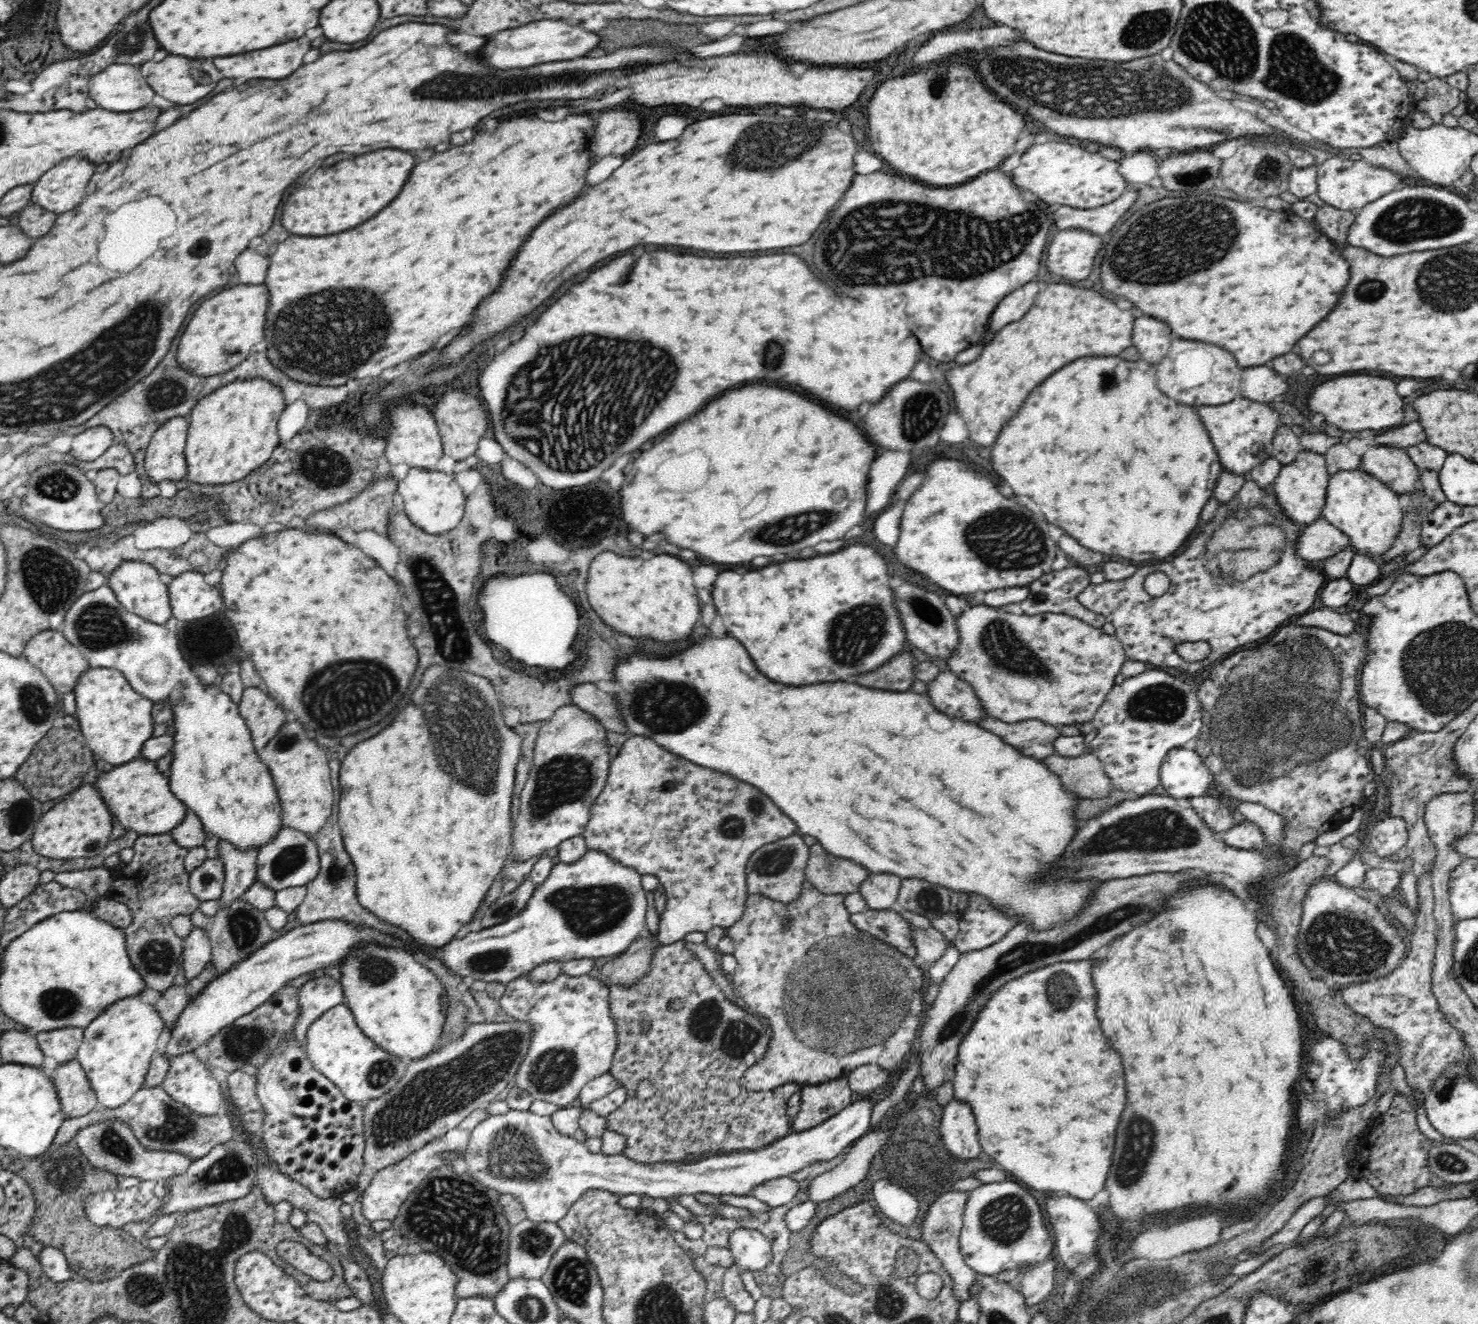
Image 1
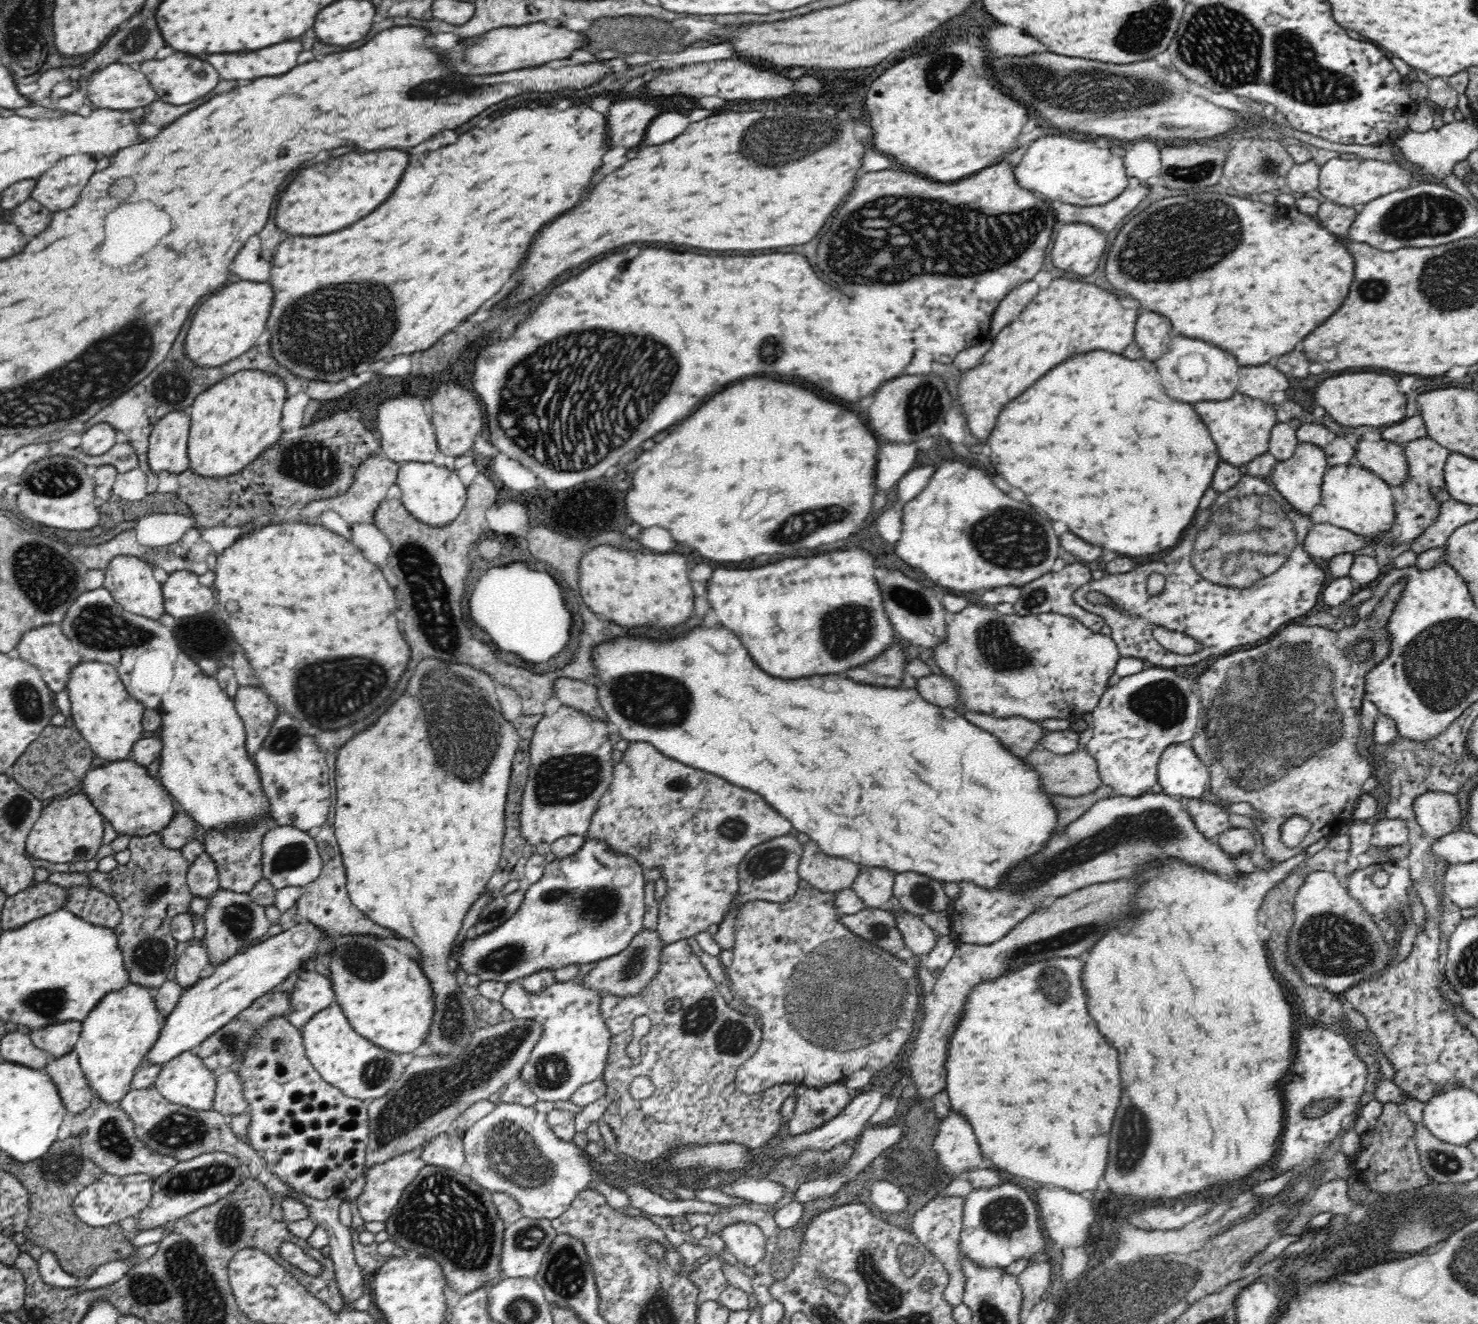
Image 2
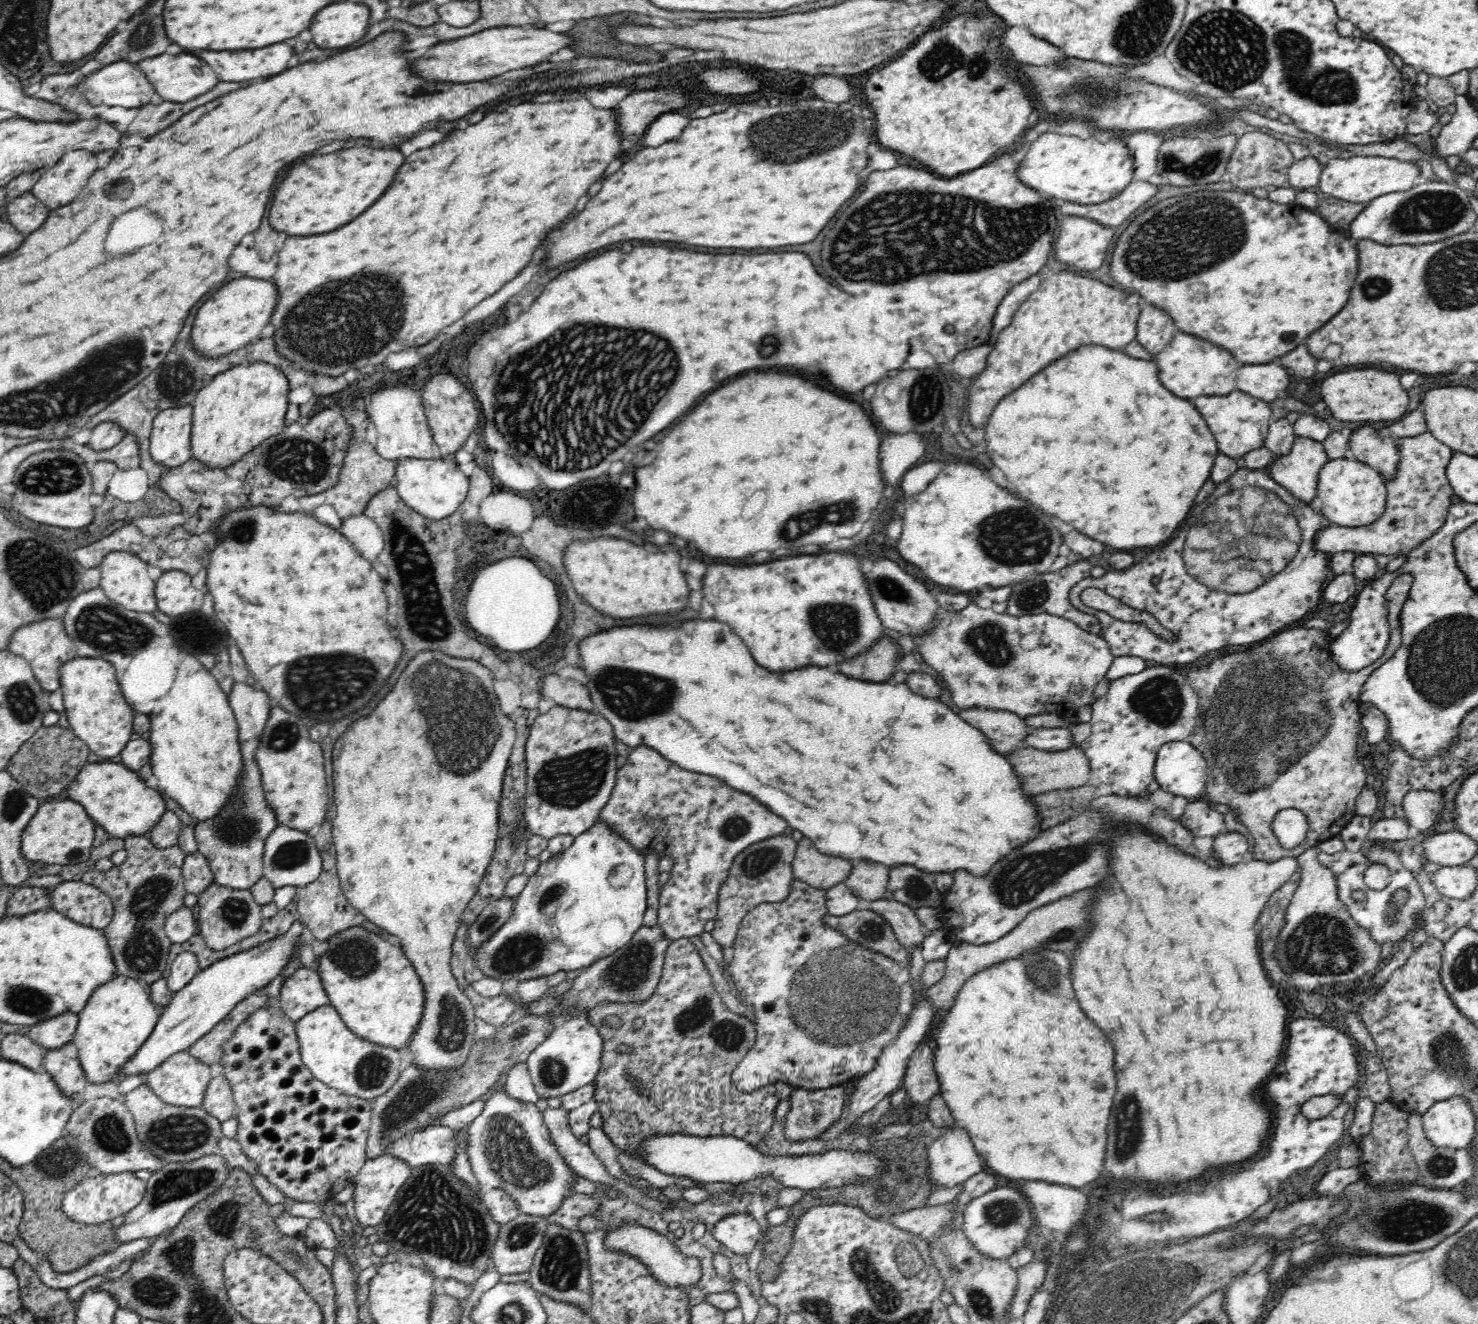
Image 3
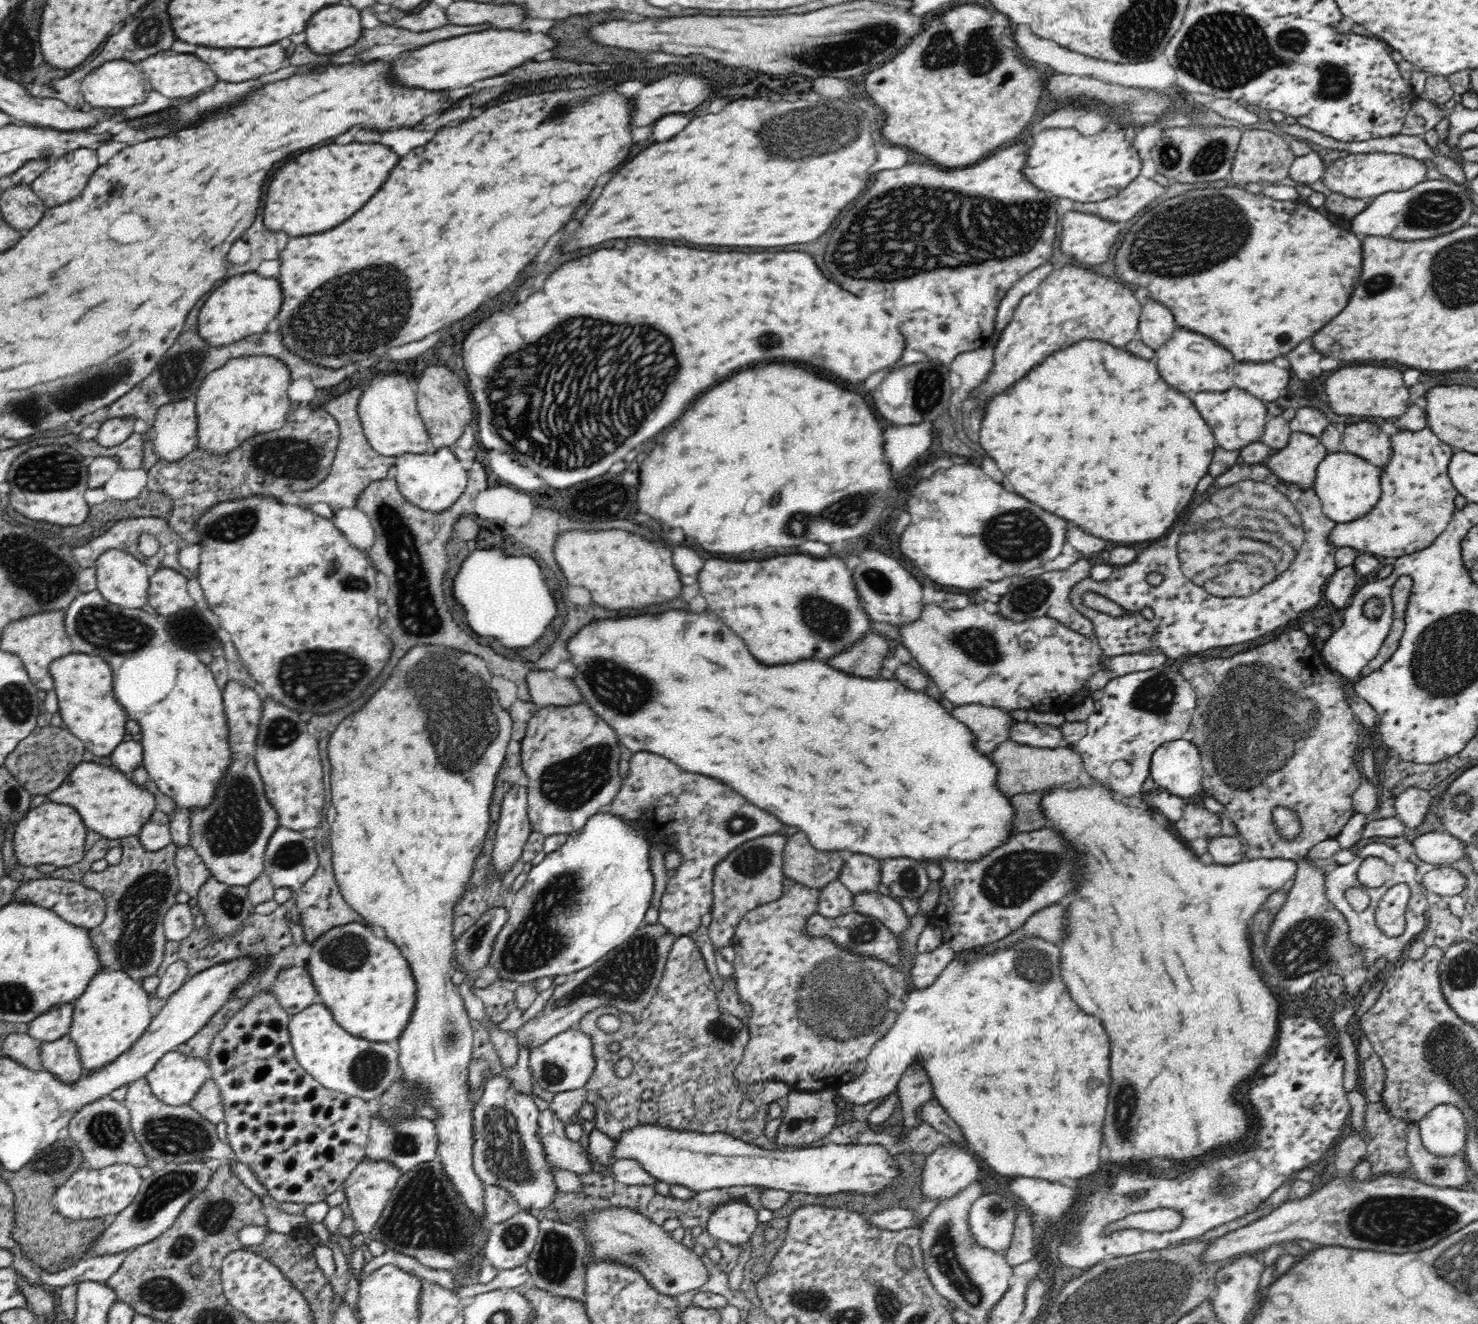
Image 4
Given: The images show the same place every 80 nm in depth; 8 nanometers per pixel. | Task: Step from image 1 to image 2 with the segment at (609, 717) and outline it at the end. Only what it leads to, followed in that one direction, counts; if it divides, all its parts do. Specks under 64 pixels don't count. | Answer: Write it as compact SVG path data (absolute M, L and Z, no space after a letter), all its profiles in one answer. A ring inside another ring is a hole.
M558 678L553 682L553 696L560 699L562 705L608 722L605 711L599 704L597 688L594 685L588 686L582 680L570 678Z

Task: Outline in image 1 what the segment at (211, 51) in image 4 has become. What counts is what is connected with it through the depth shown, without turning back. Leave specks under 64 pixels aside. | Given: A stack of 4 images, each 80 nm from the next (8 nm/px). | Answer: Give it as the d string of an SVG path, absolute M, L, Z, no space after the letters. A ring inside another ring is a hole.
M298 38L298 40L278 44L258 52L244 52L240 56L214 58L214 64L226 78L282 80L304 64L302 56L308 50L310 50L310 40Z

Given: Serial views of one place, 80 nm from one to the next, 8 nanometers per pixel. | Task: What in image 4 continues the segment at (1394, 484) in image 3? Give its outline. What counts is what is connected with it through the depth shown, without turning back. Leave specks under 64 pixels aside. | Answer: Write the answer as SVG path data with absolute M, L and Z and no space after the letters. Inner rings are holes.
M1429 425L1418 432L1393 427L1388 431L1392 449L1387 464L1381 468L1378 502L1356 520L1337 523L1329 539L1338 547L1350 546L1359 552L1395 560L1430 546L1446 530L1458 492L1447 473L1455 450L1446 446Z

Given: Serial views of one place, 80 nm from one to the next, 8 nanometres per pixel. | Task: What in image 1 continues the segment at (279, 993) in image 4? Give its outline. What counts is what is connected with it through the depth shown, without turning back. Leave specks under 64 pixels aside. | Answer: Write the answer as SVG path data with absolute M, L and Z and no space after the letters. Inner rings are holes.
M328 976L311 977L298 988L298 1018L294 1022L298 1044L305 1050L308 1026L326 1010L345 1004L338 980Z

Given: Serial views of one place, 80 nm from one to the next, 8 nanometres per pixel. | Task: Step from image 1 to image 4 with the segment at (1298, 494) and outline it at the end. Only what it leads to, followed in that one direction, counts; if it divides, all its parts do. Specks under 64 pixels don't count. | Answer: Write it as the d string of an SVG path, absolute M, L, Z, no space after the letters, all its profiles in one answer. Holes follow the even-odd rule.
M1291 431L1286 446L1274 450L1263 465L1286 482L1310 488L1314 484L1316 468L1326 454L1326 447L1318 436Z

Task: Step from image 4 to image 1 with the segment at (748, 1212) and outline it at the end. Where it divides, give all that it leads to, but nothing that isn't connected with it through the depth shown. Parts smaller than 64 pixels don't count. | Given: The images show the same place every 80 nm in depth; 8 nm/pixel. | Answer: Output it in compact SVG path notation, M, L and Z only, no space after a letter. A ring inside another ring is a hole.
M738 1228L728 1237L735 1265L745 1270L762 1270L772 1260L771 1242L757 1229Z

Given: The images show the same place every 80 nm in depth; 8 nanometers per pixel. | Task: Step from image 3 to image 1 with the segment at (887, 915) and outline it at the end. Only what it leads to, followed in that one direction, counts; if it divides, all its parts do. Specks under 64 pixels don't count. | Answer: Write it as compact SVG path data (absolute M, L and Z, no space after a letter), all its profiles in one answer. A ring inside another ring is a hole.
M909 924L909 934L916 954L930 964L944 954L949 944L944 935L934 927L914 927Z

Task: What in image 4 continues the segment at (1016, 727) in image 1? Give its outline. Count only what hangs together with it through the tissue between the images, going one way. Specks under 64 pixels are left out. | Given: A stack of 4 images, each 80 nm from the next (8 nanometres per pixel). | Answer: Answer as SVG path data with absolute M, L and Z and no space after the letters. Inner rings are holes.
M978 704L956 706L950 711L950 715L967 726L974 738L972 745L981 753L992 752L998 744L1008 741L1010 724L1015 720L1006 710Z

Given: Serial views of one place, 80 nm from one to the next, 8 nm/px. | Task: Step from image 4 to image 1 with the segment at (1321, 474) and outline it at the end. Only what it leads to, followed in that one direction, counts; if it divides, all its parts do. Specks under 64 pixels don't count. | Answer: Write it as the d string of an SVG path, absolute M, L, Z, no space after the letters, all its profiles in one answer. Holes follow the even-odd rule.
M1361 468L1338 470L1329 476L1321 511L1330 524L1347 535L1352 547L1367 555L1386 552L1402 528L1402 508L1398 505L1397 493Z

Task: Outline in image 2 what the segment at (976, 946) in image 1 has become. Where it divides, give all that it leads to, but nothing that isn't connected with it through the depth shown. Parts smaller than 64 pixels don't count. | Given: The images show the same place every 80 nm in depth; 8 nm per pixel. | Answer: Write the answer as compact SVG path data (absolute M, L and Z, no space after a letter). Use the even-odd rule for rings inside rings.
M1148 792L1137 797L1109 796L1109 798L1098 800L1074 822L1054 830L1050 840L1046 842L1046 848L1036 852L1036 856L1030 856L1022 864L1014 866L1014 870L1008 872L1008 878L1002 880L1002 884L996 890L986 890L986 888L978 888L976 884L960 882L958 884L960 890L950 900L948 907L952 910L952 913L948 916L950 919L949 935L956 944L993 944L1006 936L1030 913L1045 906L1049 901L1093 884L1129 878L1134 876L1136 872L1144 870L1144 863L1142 863L1144 860L1162 858L1162 856L1177 856L1188 864L1195 864L1210 872L1227 874L1230 877L1241 872L1238 868L1238 858L1232 860L1232 857L1228 857L1228 854L1224 853L1216 843L1211 843L1204 838L1196 825L1192 823L1190 813L1181 808L1178 798L1173 798L1173 796L1163 792Z

